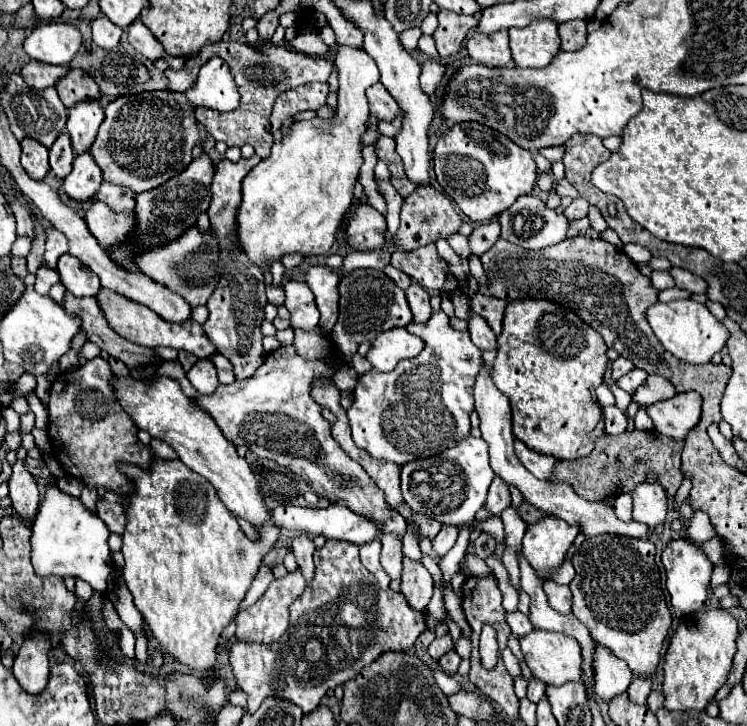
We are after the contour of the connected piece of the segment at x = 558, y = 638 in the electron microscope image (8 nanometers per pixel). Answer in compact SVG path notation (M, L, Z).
M532 630L530 634L520 638L520 650L524 654L524 660L532 674L540 678L546 684L562 686L572 680L580 680L582 676L582 656L580 656L580 644L572 636L564 636L558 632L546 632L546 630Z

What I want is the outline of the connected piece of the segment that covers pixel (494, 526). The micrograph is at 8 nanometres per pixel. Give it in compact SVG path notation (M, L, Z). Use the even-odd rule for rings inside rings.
M490 516L481 523L477 523L472 530L479 529L482 532L488 532L496 544L504 544L506 546L506 532L504 532L504 526L500 517Z

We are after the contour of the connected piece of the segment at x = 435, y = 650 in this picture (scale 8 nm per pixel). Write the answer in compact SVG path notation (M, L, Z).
M448 632L448 634L444 634L444 636L436 636L436 638L432 640L432 644L428 646L428 652L430 652L430 656L432 656L434 660L438 660L442 654L450 652L452 648L454 648L454 642L452 642L452 636L450 636L450 632Z

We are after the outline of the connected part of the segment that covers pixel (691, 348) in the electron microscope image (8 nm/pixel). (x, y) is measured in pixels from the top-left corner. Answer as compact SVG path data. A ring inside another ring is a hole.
M674 300L674 302L656 302L646 310L646 320L660 340L660 344L672 352L676 358L690 364L706 364L716 352L720 352L728 340L728 330L720 320L716 320L704 304L694 300Z

